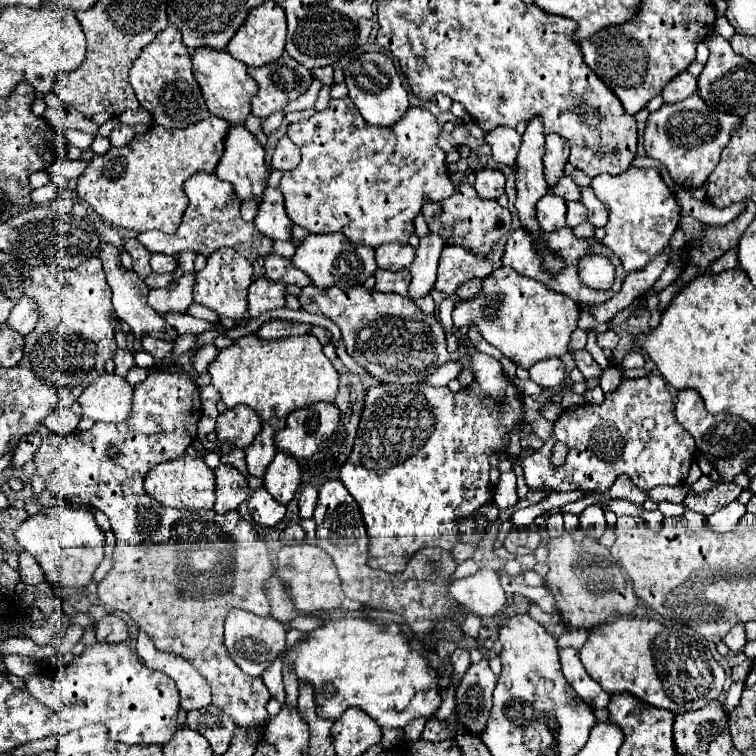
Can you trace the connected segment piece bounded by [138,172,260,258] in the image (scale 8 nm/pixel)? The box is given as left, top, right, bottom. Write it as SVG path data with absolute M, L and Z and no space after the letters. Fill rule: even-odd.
M204 172L204 174L190 176L190 180L186 180L186 184L184 184L184 190L188 194L190 204L188 204L186 214L182 218L182 228L172 235L163 232L150 232L150 238L148 238L148 234L138 236L140 242L144 238L144 242L146 242L144 246L150 252L174 256L184 252L184 250L192 250L192 252L208 258L218 248L236 246L240 242L250 242L250 240L256 240L260 236L260 232L254 228L254 224L242 220L240 202L234 196L234 188L230 188L228 182L222 182L214 174Z

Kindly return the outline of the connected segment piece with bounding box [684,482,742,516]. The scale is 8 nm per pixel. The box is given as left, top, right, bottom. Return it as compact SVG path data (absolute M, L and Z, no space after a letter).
M722 482L722 484L710 488L706 492L700 492L700 494L690 490L686 500L684 500L684 506L688 510L694 510L694 512L702 514L702 516L710 516L716 510L720 510L720 508L728 506L730 502L734 502L740 496L740 492L742 492L742 488L738 484Z

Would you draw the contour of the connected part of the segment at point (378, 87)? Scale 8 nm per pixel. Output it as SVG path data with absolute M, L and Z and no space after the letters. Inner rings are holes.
M378 52L360 54L356 60L352 60L344 68L344 74L346 74L346 86L350 90L348 96L356 104L356 108L360 110L362 118L368 124L392 126L406 114L406 110L410 106L408 92L402 86L400 74L398 74L398 70L394 68L394 64L392 64L392 60L388 56L378 54Z

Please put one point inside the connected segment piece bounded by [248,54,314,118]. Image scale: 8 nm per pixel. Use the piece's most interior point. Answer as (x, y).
(284, 80)

